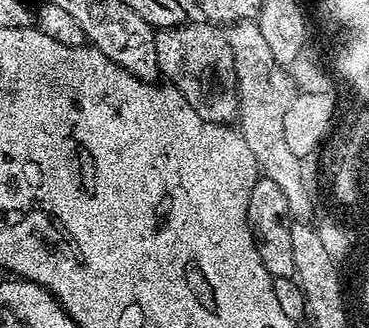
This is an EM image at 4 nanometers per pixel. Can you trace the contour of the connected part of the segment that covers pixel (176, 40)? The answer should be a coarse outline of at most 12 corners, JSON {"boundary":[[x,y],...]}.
{"boundary":[[209,21],[154,32],[161,78],[213,123],[238,118],[234,58]]}

